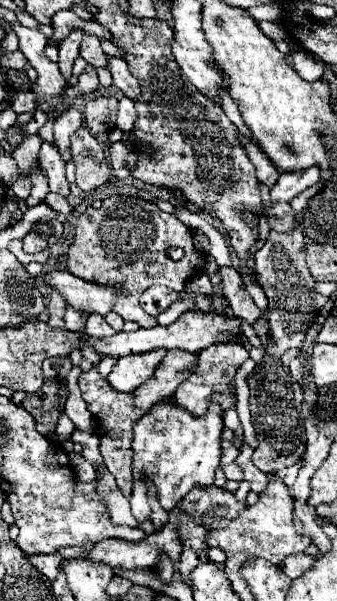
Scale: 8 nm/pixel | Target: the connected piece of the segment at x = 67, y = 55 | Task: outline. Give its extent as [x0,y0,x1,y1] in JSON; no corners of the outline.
[57,29,85,79]

